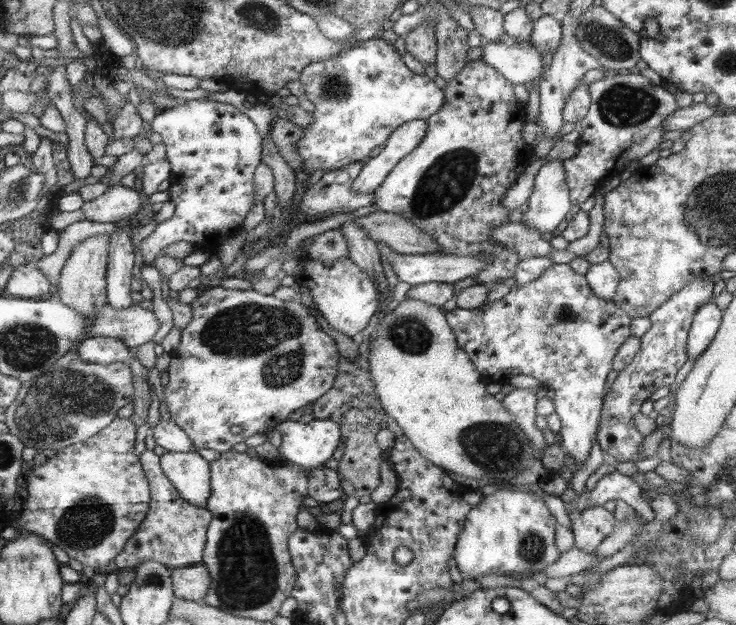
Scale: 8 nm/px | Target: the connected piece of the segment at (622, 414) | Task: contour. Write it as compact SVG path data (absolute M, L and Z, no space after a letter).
M714 275L707 278L697 278L689 282L687 286L673 294L666 304L657 308L648 318L651 320L651 329L648 330L641 340L640 351L636 354L633 362L620 371L612 388L607 390L607 397L603 400L602 423L599 426L598 443L602 450L612 456L617 462L633 461L634 463L641 460L641 444L645 442L642 432L634 425L634 416L640 412L640 404L646 402L652 392L661 387L667 387L676 381L678 370L688 361L688 340L690 335L691 324L694 322L694 316L703 304L712 301L712 286L714 286Z

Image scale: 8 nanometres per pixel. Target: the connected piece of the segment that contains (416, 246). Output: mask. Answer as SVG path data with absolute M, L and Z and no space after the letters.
M370 212L353 220L376 243L383 242L394 252L425 255L439 252L439 244L411 220L391 212Z

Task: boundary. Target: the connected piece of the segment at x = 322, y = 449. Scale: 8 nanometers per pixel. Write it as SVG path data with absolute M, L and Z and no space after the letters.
M313 419L308 424L288 420L275 428L275 439L284 460L314 468L334 456L343 436L340 430L332 420Z

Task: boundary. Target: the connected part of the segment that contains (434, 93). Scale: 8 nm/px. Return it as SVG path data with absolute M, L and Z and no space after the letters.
M380 37L355 42L352 47L334 55L330 59L309 64L303 68L300 79L305 98L314 104L314 122L305 128L299 138L297 149L302 158L303 170L299 173L303 179L313 170L333 171L343 169L352 162L362 162L376 146L384 144L390 134L404 123L412 120L427 120L447 102L446 93L430 79L428 75L418 75L406 68L400 60L400 54L394 46Z

